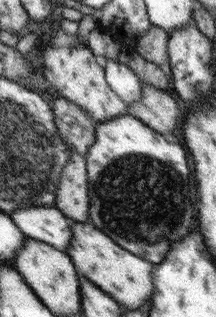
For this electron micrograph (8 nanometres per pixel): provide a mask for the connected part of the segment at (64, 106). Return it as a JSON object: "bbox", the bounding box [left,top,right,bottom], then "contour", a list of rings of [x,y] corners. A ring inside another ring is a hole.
{"bbox":[52,98,95,155],"contour":[[[60,98],[52,101],[55,125],[63,139],[79,154],[86,155],[95,140],[95,122],[80,104]]]}

